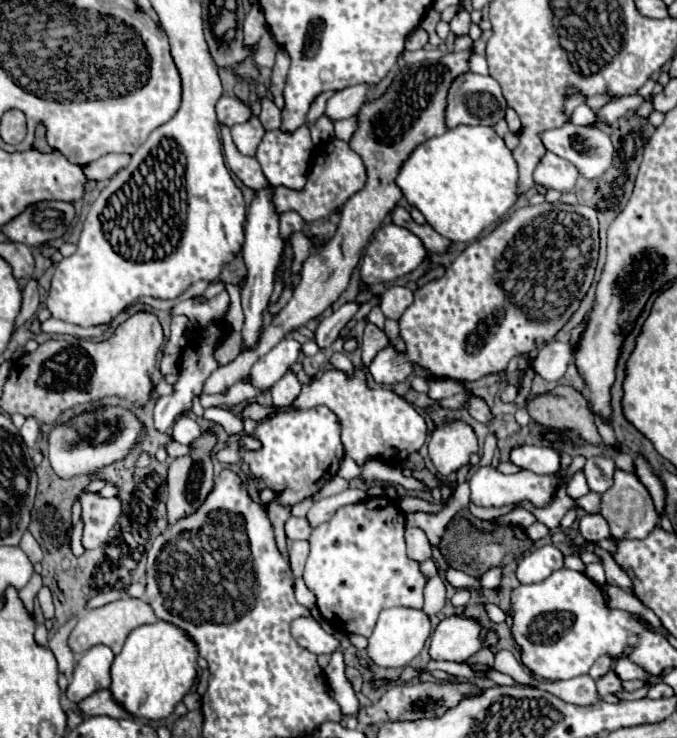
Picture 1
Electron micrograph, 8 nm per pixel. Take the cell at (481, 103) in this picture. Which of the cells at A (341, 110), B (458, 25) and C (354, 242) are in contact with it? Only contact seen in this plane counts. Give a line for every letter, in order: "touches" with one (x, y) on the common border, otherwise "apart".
A: apart
B: apart
C: touches (447, 98)

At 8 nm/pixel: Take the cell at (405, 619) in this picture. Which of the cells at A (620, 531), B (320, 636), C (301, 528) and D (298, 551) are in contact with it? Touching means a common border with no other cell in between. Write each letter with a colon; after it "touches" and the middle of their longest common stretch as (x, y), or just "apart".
A: apart
B: apart
C: apart
D: apart

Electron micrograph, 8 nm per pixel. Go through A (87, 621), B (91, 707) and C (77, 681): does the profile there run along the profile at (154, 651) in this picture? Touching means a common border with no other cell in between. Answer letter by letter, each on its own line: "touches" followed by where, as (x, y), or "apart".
A: touches (134, 629)
B: touches (121, 704)
C: touches (110, 671)

